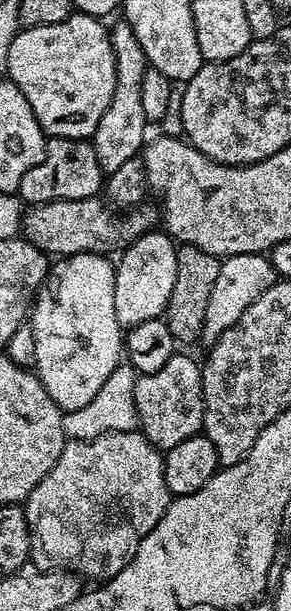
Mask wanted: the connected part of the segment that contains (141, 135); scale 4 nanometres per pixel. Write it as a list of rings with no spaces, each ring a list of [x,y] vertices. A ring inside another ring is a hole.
[[[119,19],[114,25],[112,23],[109,32],[113,55],[116,57],[116,88],[113,89],[112,101],[108,101],[108,109],[104,109],[104,117],[100,117],[100,125],[96,125],[92,136],[96,157],[106,173],[119,168],[127,159],[137,156],[148,139],[148,124],[140,98],[141,82],[144,81],[144,73],[149,66],[146,54],[136,33],[125,19]]]

